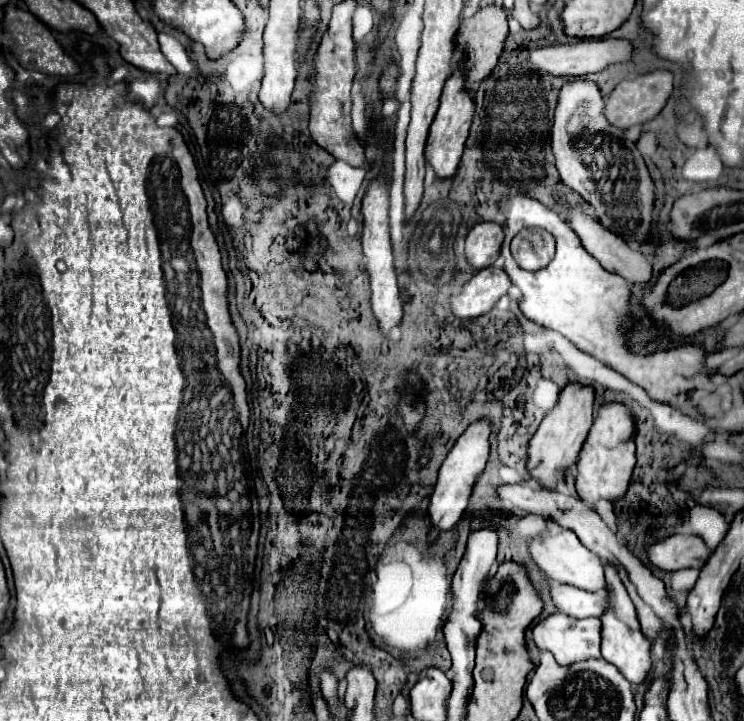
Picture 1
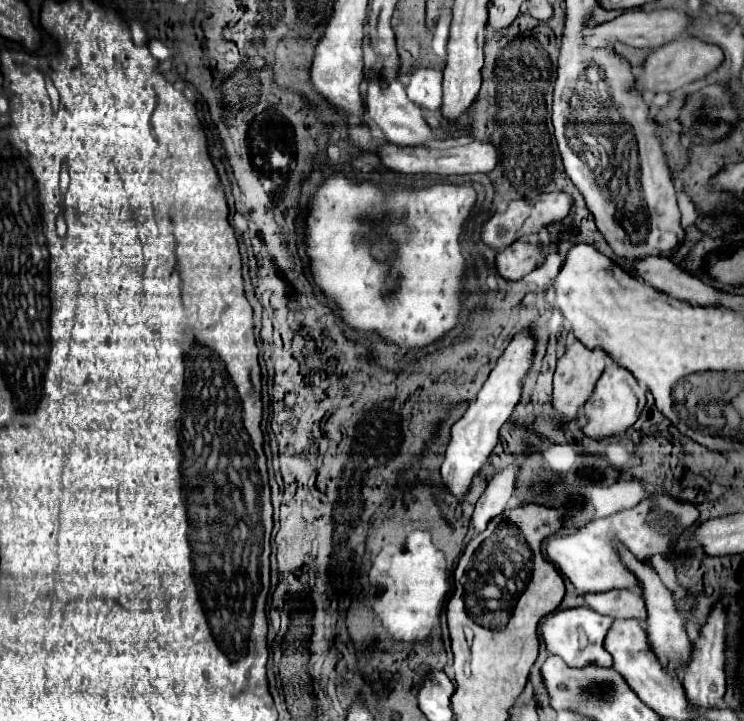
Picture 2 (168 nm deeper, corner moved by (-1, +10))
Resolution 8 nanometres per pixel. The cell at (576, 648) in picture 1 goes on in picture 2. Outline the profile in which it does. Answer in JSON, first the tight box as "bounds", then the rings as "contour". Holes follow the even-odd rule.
{"bounds":[541,606,613,668],"contour":[[[581,606],[581,608],[569,608],[569,610],[559,610],[559,612],[549,614],[543,620],[541,634],[545,638],[547,650],[553,656],[563,658],[563,662],[569,668],[583,668],[583,666],[589,666],[589,664],[609,668],[613,664],[613,660],[607,654],[603,642],[605,642],[605,636],[609,632],[611,624],[613,624],[613,618],[601,616],[599,612],[595,612],[589,606]]]}

